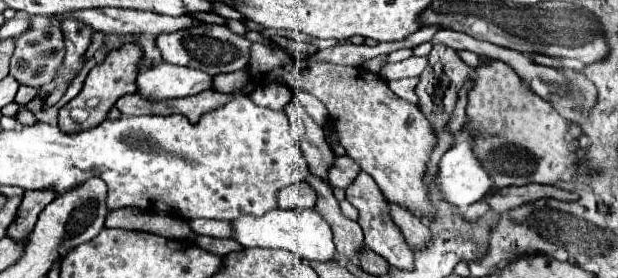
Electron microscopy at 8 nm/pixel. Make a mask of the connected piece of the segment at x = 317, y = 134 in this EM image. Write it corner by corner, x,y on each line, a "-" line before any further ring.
292,101
286,107
286,113
290,117
290,133
294,141
298,141
298,145
302,147
310,171
326,179
334,153
324,139
324,129
312,121
312,117
304,111
304,107
298,101

